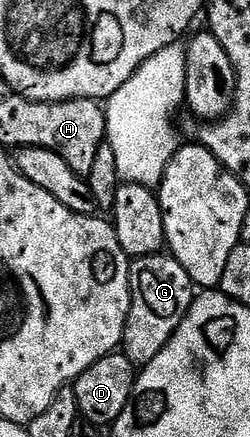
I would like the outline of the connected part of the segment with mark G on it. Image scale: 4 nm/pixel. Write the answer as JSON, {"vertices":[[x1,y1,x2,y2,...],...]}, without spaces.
{"vertices":[[171,255,136,258,129,266,131,307,120,343,127,360,135,367,144,367,167,347,193,305,195,286,187,271]]}

